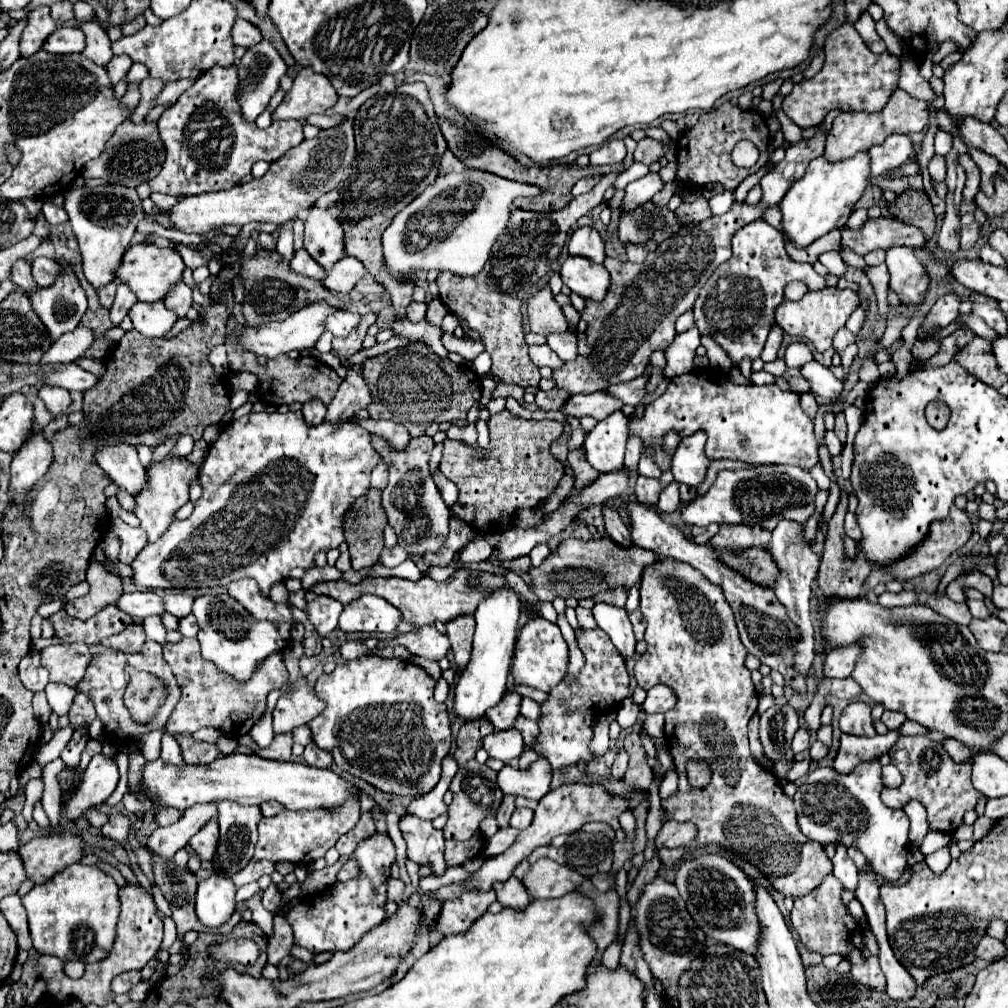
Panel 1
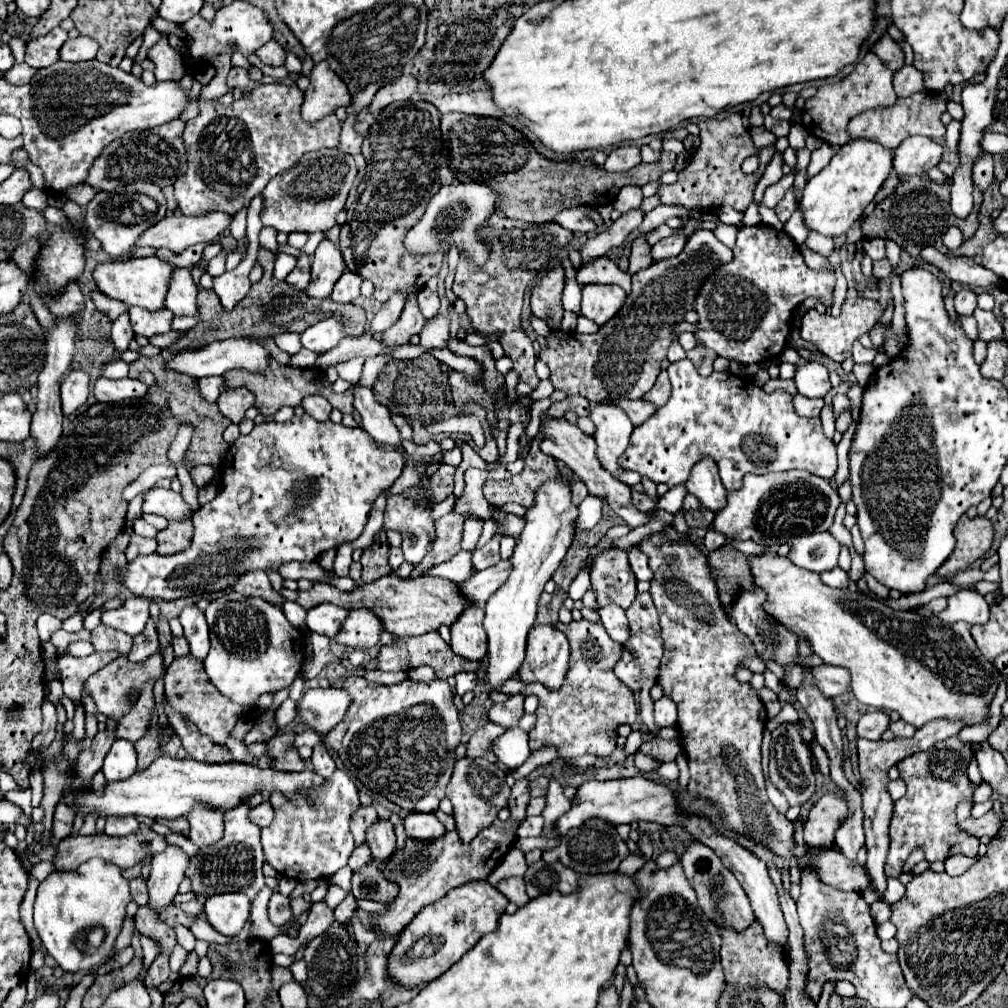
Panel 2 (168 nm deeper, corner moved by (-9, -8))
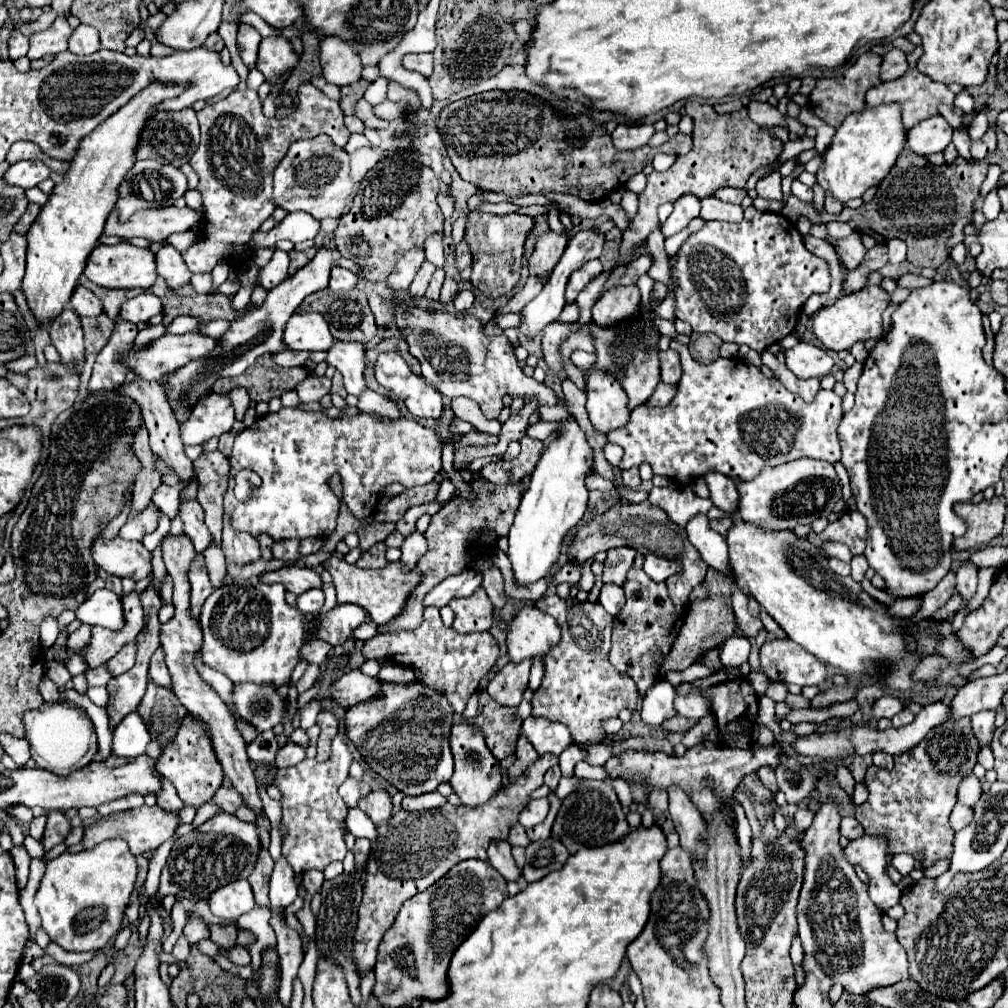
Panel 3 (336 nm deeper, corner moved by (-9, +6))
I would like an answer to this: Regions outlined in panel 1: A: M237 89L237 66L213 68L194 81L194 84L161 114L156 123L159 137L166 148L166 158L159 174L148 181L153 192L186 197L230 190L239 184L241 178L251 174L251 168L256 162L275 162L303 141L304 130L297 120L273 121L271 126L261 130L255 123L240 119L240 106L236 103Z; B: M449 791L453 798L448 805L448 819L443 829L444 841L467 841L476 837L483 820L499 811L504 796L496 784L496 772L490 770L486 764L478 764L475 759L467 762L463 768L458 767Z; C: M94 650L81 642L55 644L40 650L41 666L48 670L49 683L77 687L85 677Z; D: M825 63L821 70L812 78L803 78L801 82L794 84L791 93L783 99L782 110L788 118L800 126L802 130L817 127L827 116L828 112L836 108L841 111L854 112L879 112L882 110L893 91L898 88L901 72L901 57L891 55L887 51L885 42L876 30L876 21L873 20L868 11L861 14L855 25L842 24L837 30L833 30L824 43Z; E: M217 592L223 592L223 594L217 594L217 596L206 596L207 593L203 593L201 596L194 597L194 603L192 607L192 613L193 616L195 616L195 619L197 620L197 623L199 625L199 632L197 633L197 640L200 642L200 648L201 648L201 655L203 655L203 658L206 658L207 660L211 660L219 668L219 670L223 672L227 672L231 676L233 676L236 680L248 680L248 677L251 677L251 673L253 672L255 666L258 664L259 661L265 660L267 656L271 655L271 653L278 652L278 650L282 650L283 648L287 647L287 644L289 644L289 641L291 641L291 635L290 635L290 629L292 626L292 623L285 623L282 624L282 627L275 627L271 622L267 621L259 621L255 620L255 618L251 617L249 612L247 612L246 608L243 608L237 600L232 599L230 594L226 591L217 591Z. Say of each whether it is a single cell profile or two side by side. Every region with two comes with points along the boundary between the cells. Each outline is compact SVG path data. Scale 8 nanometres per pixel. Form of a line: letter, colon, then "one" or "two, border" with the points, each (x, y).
A: one
B: one
C: one
D: two, border (854, 25), (854, 29), (863, 43), (871, 51), (875, 53), (886, 51)
E: one

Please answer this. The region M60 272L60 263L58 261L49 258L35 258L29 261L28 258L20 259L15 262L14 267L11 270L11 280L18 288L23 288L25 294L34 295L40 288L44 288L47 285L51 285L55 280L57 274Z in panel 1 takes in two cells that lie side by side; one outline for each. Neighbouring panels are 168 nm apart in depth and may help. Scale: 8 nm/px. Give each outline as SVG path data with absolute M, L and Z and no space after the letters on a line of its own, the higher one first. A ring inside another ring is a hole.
M35 258L31 261L32 275L39 288L51 285L60 272L60 263L49 258Z
M28 258L15 262L10 278L15 283L15 286L25 290L25 294L34 295L35 292L40 290L37 282L33 278L31 261Z

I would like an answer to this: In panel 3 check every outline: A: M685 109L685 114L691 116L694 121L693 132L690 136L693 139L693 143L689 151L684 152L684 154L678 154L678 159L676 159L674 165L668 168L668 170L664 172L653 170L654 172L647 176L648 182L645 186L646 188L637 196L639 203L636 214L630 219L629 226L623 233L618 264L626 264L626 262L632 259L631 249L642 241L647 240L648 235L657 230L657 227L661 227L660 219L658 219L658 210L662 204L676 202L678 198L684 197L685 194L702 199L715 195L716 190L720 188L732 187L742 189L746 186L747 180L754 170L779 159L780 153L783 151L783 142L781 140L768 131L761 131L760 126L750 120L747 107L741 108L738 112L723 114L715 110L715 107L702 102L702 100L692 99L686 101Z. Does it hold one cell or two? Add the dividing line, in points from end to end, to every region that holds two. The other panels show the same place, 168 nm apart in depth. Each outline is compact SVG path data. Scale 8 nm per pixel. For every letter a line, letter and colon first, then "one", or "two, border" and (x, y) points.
A: one

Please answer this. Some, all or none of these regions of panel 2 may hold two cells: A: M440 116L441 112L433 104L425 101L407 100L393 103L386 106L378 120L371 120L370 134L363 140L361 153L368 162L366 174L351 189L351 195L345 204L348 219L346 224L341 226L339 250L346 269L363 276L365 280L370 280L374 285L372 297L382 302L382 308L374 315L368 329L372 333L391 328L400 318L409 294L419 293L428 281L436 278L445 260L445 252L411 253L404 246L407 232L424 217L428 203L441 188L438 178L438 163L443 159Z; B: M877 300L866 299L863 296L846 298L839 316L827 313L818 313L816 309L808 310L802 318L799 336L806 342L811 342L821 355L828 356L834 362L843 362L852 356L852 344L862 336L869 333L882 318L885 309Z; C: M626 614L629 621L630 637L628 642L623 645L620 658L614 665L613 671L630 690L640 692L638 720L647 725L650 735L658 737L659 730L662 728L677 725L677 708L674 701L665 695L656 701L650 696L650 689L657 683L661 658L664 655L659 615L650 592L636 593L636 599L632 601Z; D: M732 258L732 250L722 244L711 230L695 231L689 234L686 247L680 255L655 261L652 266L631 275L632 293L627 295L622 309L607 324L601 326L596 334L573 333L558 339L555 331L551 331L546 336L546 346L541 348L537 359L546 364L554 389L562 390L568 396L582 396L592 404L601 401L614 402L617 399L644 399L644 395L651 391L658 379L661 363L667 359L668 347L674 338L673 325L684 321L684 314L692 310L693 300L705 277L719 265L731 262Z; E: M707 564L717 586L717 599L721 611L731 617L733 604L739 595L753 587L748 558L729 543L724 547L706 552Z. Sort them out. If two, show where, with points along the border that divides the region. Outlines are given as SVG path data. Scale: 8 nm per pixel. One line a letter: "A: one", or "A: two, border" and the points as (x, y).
A: two, border (406, 297), (400, 291), (394, 291), (382, 303)
B: one
C: two, border (655, 701), (652, 705), (652, 718), (661, 728)
D: one
E: one

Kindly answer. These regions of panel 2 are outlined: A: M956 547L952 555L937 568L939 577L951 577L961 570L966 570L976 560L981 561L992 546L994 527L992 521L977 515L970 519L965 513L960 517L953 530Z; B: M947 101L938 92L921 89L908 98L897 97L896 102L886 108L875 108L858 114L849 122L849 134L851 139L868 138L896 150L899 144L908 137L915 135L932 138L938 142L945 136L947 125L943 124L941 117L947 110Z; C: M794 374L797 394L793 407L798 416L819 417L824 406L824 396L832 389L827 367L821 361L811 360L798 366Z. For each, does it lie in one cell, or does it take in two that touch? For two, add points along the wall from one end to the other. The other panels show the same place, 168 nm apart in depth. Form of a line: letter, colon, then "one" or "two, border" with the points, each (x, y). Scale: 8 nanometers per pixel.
A: one
B: one
C: two, border (797, 393), (809, 398), (822, 398)

